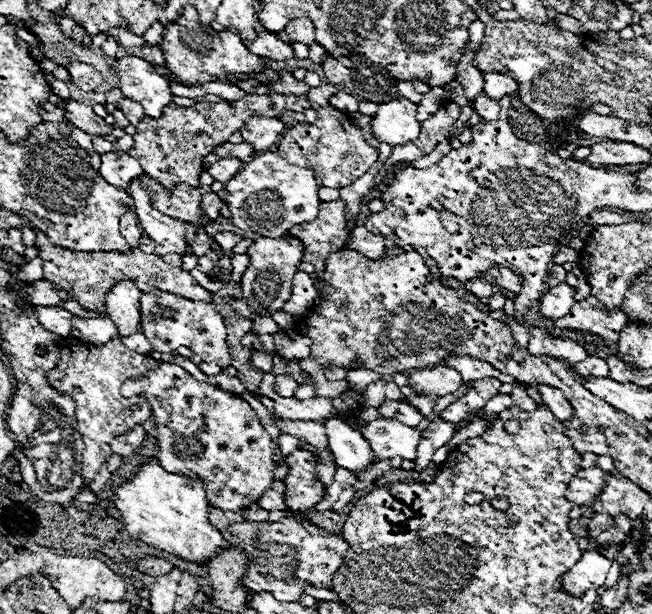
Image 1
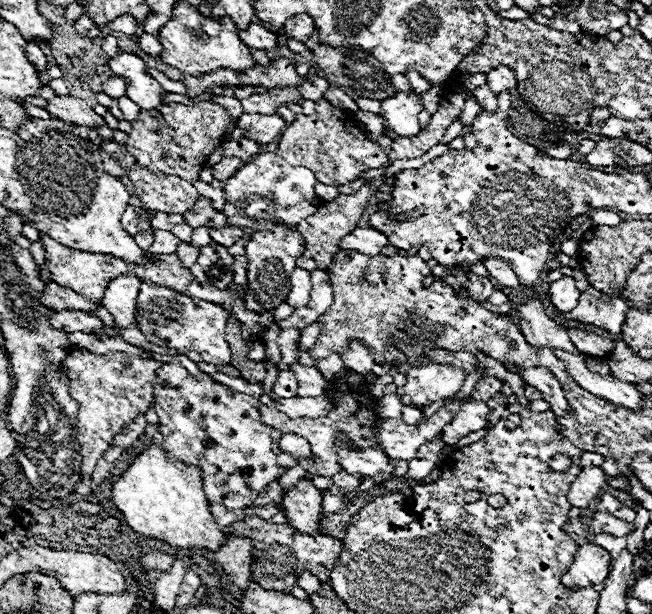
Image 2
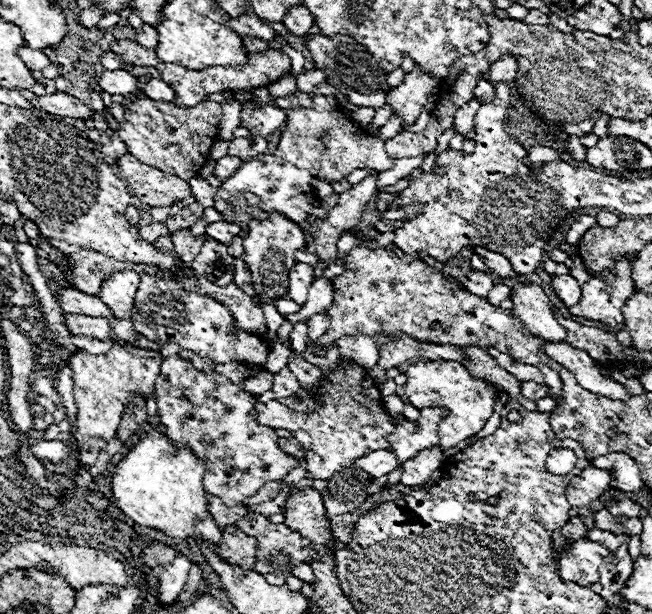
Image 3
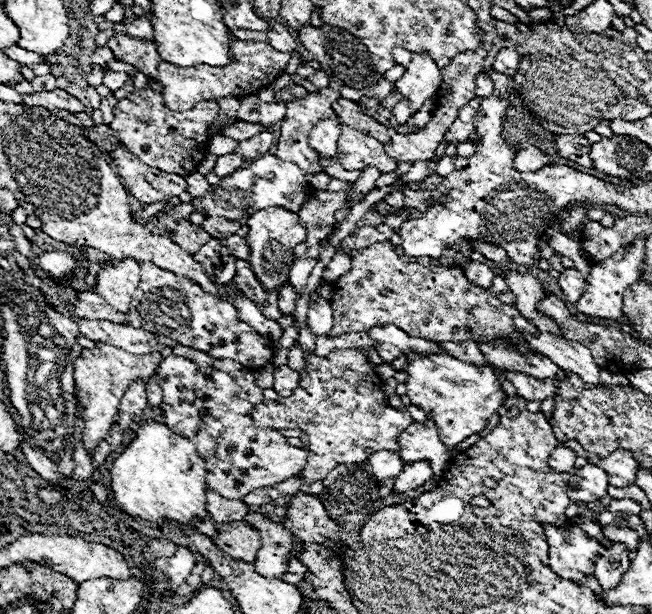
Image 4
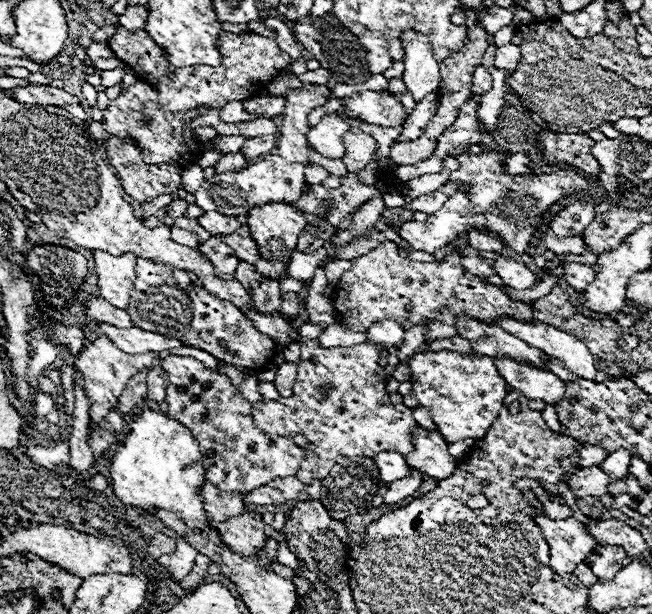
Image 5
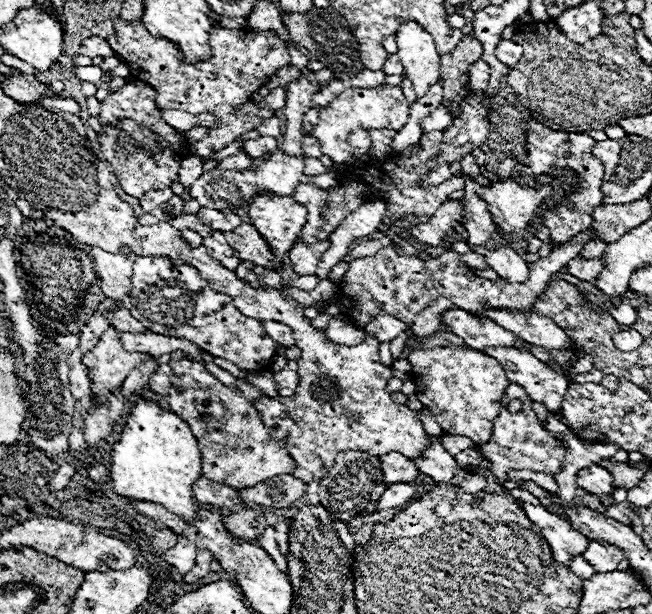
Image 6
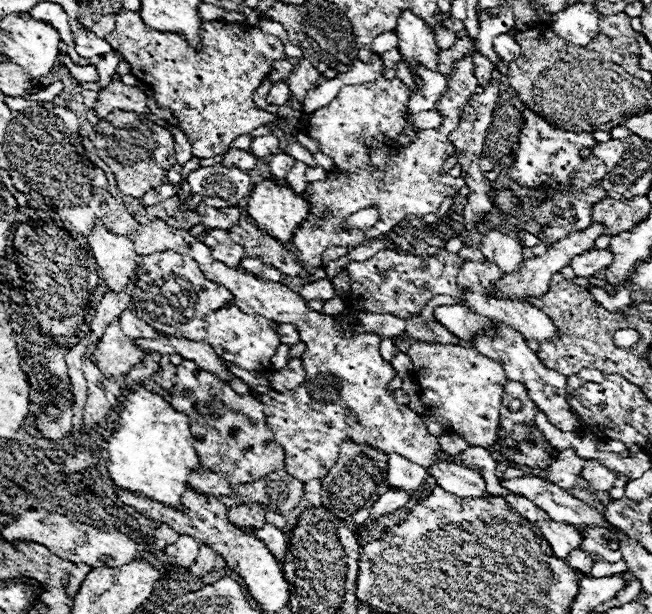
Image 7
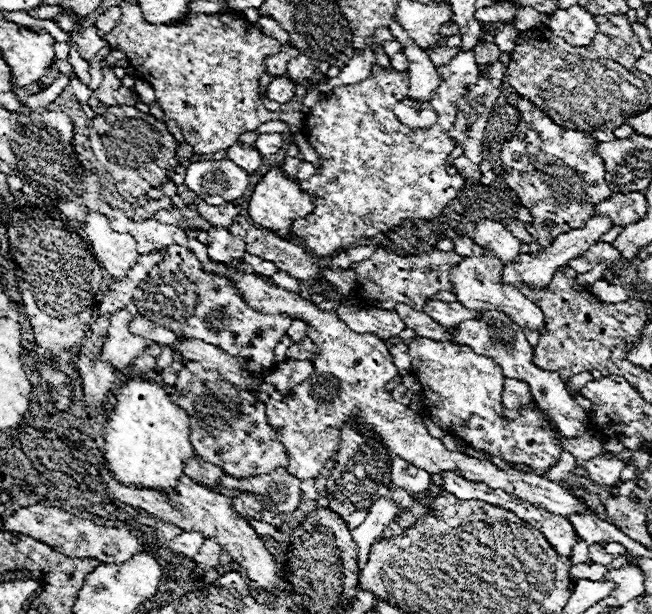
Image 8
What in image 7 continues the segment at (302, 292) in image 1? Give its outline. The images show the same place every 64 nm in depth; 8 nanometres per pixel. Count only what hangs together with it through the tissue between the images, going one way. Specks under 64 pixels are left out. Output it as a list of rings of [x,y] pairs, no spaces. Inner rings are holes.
[[[380,76],[378,80],[366,82],[366,84],[360,84],[360,86],[344,86],[328,106],[322,106],[322,108],[312,112],[306,134],[318,142],[322,154],[328,154],[334,160],[334,168],[328,170],[328,176],[324,180],[310,182],[306,186],[306,194],[308,194],[310,206],[312,206],[312,210],[310,210],[312,214],[294,230],[292,239],[294,250],[298,252],[298,258],[306,268],[320,266],[322,264],[322,254],[328,246],[354,246],[354,244],[362,244],[364,240],[372,238],[372,230],[364,232],[364,230],[358,230],[358,228],[352,228],[352,230],[342,228],[342,222],[348,216],[352,216],[354,212],[358,212],[362,208],[368,208],[368,206],[376,206],[380,210],[377,229],[382,234],[387,234],[406,216],[424,218],[426,214],[438,212],[444,198],[454,196],[464,186],[462,176],[454,178],[454,176],[442,172],[444,162],[454,152],[454,146],[452,146],[452,142],[448,140],[448,134],[442,128],[418,130],[412,144],[408,144],[408,146],[398,146],[396,144],[396,138],[406,128],[406,120],[400,114],[400,110],[404,110],[406,106],[408,106],[408,88],[406,88],[406,84],[400,78],[388,80],[388,78]],[[374,138],[382,140],[380,148],[372,146]],[[326,210],[330,212],[330,218],[322,220],[322,214]]]

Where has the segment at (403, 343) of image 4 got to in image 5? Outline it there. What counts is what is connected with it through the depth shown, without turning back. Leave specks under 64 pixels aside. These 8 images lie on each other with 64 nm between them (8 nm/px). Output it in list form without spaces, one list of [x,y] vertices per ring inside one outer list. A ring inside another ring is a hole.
[[[380,320],[368,328],[368,340],[382,348],[400,346],[404,342],[404,328],[394,320]]]

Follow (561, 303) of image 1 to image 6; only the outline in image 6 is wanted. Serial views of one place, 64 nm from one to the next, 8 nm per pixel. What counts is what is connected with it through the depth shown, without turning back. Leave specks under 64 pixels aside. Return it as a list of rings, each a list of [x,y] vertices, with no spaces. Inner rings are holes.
[[[574,258],[572,262],[568,262],[568,272],[572,274],[572,276],[576,276],[576,278],[580,278],[580,280],[584,280],[584,282],[590,282],[590,280],[594,280],[598,274],[600,274],[600,270],[606,266],[606,262],[604,262],[604,258],[590,258],[590,260],[584,260],[584,258]]]

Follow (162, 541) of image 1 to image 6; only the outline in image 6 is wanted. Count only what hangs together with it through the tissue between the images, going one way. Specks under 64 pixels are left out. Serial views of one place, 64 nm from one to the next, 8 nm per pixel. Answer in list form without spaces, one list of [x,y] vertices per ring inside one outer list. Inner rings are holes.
[[[140,398],[130,406],[120,440],[112,444],[110,478],[116,494],[130,500],[160,504],[192,522],[198,506],[192,494],[192,482],[202,476],[202,456],[196,446],[198,442],[182,418],[154,400]]]

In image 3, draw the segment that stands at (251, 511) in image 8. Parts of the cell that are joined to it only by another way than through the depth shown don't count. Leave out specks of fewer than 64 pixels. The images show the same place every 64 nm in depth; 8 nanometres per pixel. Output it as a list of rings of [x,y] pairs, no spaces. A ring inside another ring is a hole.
[[[222,526],[222,540],[216,544],[214,552],[230,564],[238,564],[250,570],[256,562],[256,538],[238,530],[238,526]]]

